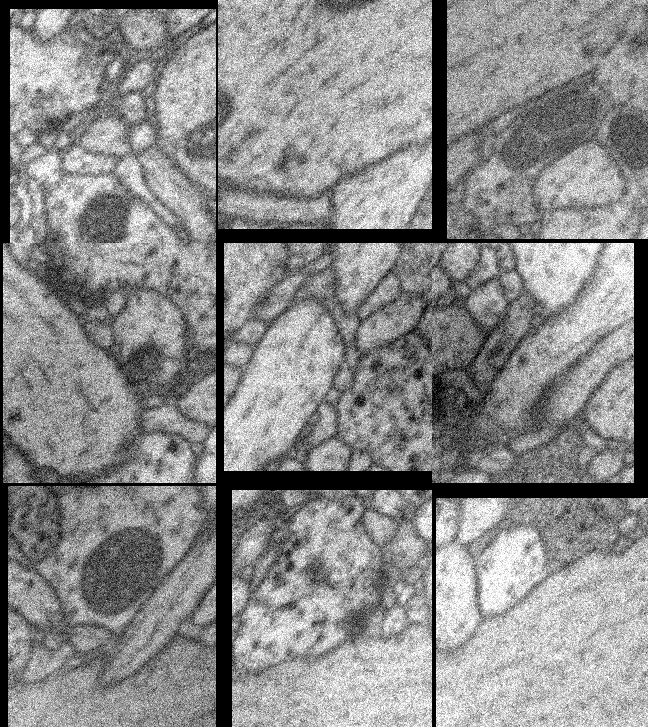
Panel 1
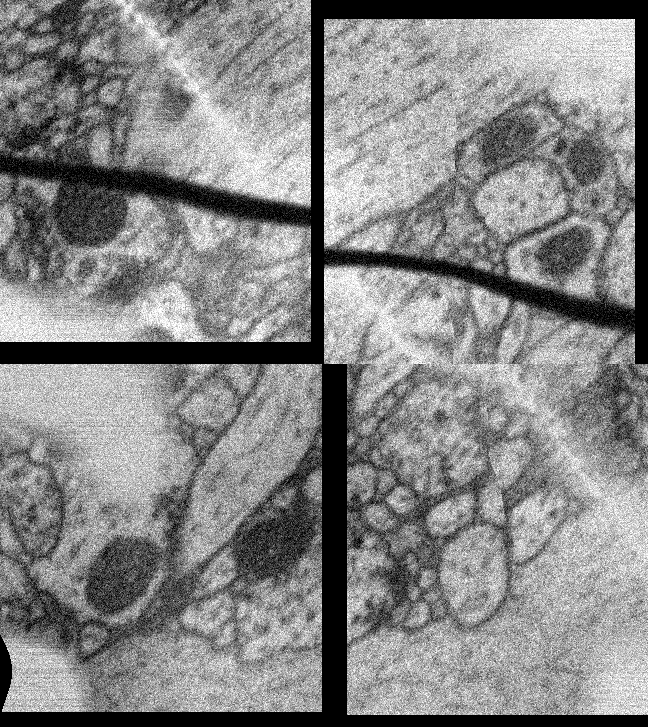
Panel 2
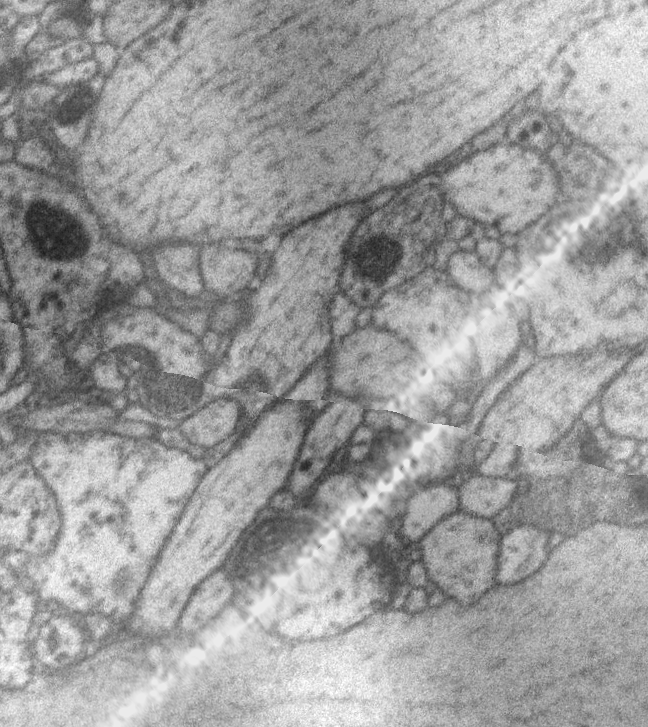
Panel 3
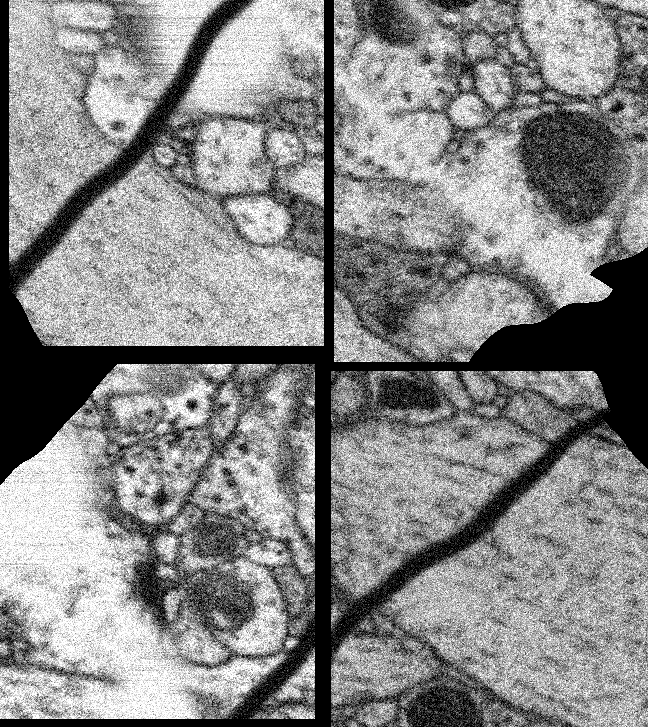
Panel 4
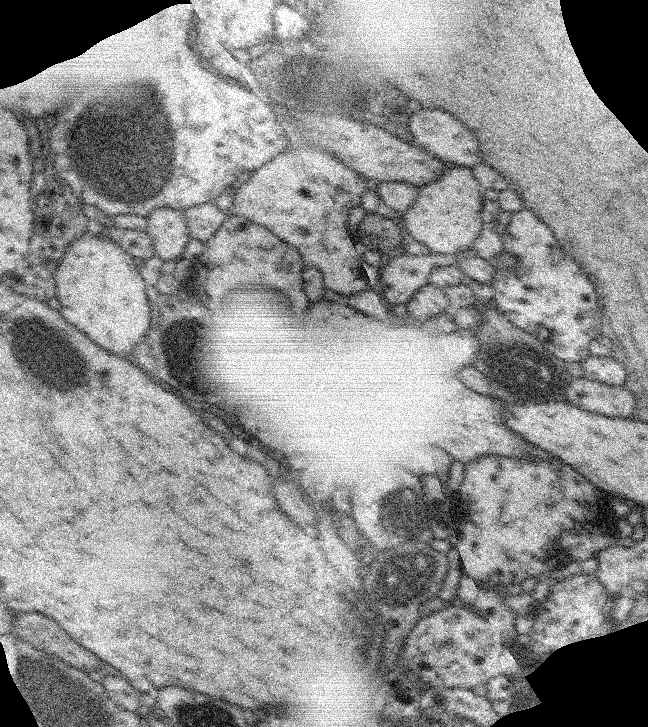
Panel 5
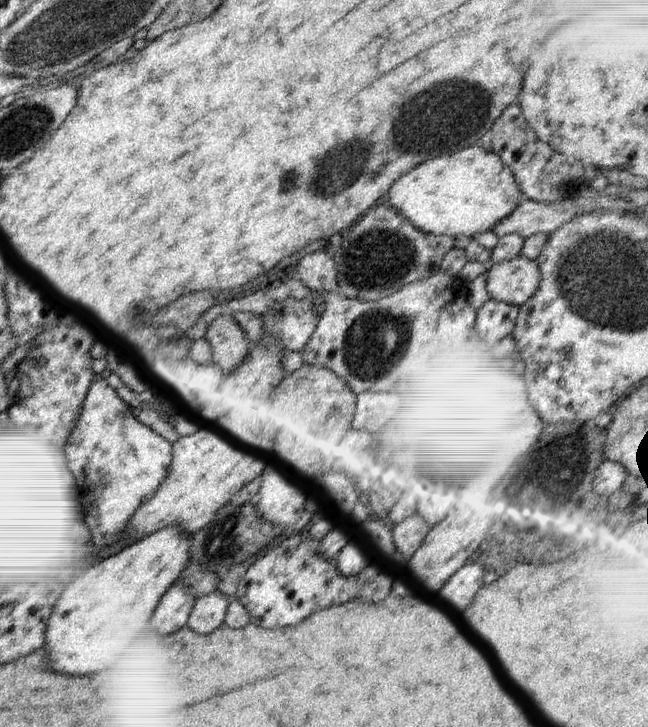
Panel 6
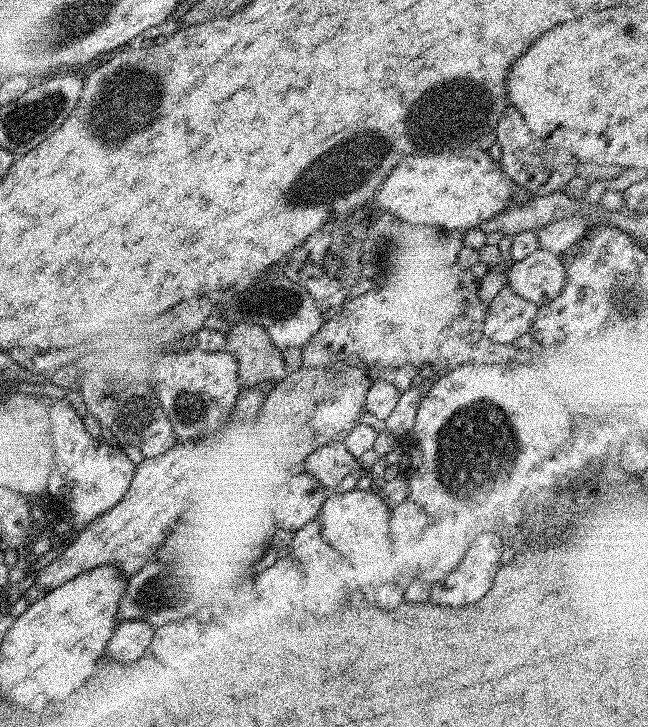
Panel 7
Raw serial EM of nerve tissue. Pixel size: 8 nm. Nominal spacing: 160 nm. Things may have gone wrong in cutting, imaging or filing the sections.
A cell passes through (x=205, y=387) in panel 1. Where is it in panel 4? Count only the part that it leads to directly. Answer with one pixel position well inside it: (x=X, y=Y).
(x=195, y=643)

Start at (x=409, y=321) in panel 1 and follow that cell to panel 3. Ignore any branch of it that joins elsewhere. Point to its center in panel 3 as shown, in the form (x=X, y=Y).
(x=330, y=431)

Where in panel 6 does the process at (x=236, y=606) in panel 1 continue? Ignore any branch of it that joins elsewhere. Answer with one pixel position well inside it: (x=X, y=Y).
(x=209, y=613)

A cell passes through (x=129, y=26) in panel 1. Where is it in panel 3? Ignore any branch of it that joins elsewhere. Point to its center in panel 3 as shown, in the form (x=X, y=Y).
(x=134, y=16)

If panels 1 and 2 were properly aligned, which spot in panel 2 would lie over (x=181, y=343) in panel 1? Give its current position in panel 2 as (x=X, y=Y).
(x=179, y=333)

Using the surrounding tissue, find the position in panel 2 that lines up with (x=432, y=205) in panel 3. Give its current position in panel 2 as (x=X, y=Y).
(x=434, y=248)

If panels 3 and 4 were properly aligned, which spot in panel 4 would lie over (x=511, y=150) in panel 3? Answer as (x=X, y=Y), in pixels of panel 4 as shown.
(x=616, y=45)

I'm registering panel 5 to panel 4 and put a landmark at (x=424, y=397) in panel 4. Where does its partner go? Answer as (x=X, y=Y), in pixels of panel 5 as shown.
(x=180, y=701)

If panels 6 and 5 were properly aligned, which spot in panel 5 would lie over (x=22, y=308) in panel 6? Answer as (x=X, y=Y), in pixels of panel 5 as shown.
(x=424, y=698)

